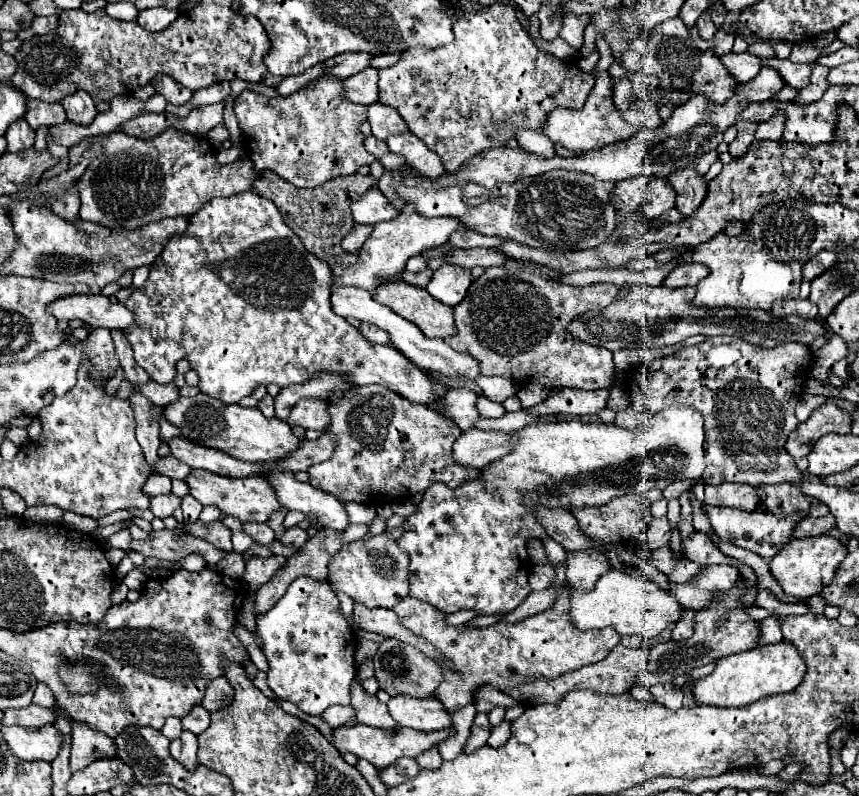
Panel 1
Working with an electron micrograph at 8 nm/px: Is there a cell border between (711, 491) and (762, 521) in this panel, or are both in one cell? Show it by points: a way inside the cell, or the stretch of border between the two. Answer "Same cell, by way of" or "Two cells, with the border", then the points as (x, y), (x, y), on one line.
Two cells, with the border (703, 504), (739, 508), (740, 510), (750, 512), (755, 512), (759, 508)

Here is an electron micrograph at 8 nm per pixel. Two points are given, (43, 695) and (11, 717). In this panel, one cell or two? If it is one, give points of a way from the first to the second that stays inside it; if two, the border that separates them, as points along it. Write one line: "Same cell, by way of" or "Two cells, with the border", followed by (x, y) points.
Two cells, with the border (32, 703), (39, 704), (40, 706), (45, 706), (48, 708), (55, 708)

